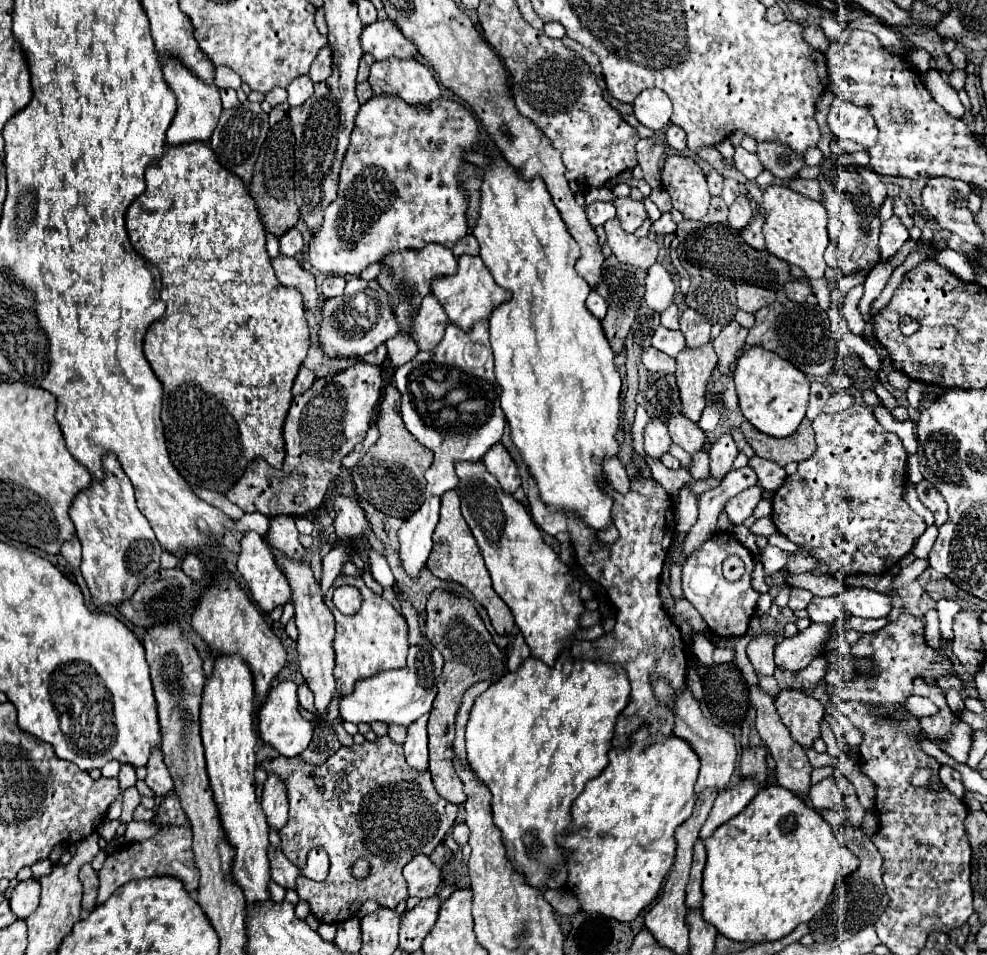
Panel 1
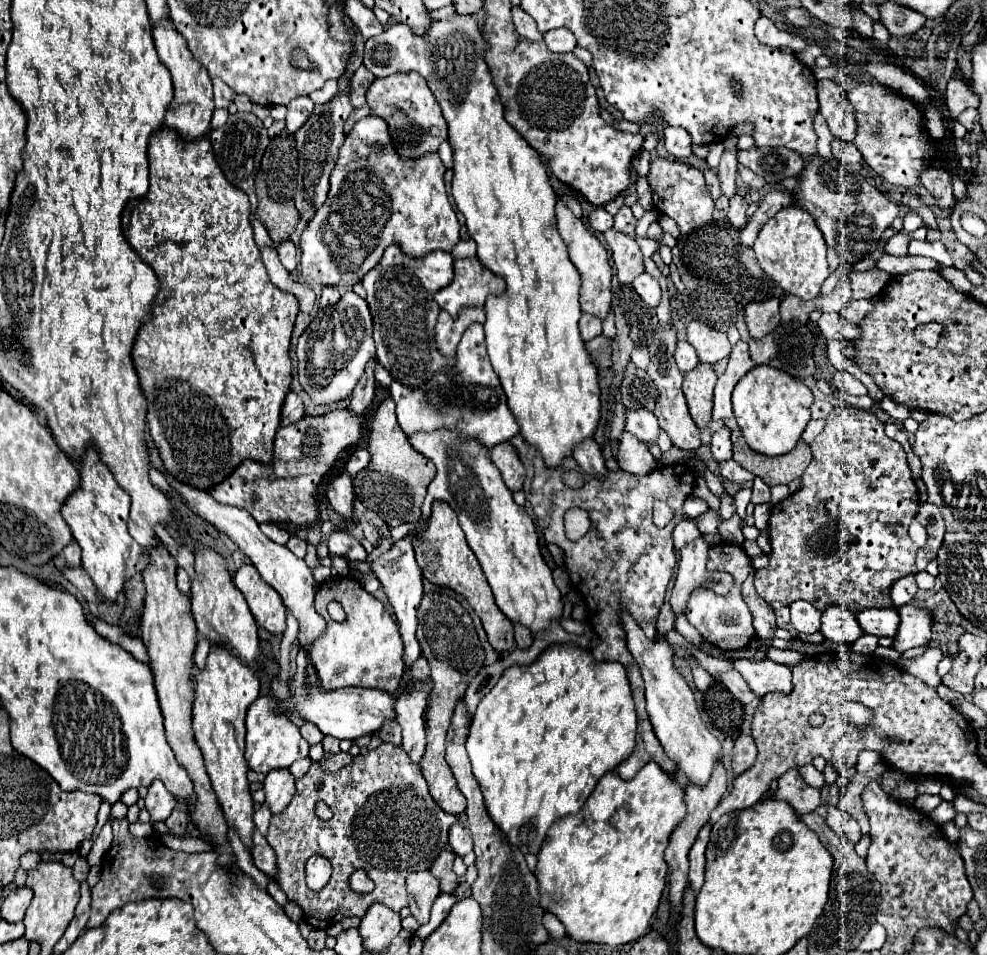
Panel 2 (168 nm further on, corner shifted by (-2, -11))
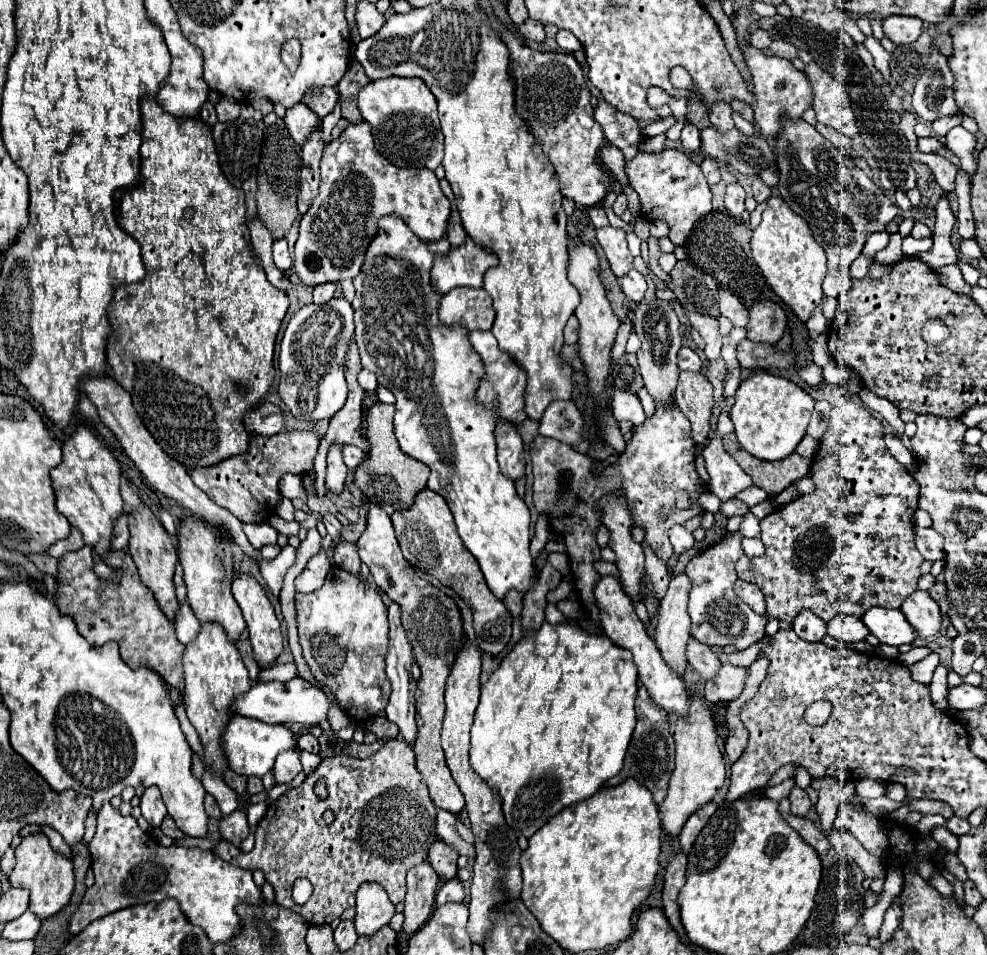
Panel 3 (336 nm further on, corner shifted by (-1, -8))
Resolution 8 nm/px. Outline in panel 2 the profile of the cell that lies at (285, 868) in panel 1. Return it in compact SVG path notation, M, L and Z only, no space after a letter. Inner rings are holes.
M255 829L253 831L253 847L251 847L251 859L257 869L267 873L271 879L275 877L275 853L271 853L271 847L267 845L265 837Z

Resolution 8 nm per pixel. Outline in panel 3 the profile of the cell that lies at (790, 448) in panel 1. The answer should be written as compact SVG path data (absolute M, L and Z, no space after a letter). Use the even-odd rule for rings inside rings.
M734 432L724 436L722 440L724 440L726 452L730 452L730 456L734 456L734 460L742 466L742 470L746 474L750 474L754 484L760 486L762 490L766 490L770 498L774 498L784 488L788 488L794 480L800 480L800 478L808 476L810 466L812 466L810 458L802 458L796 452L792 452L788 458L778 460L778 462L758 460L756 456L750 456L742 450Z

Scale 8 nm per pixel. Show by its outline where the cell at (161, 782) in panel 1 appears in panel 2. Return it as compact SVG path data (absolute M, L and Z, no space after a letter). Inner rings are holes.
M155 781L151 787L149 787L149 793L147 793L147 797L145 797L145 809L149 811L149 815L151 815L151 825L155 827L155 823L159 823L159 821L165 821L169 815L171 815L171 811L175 809L175 799L173 799L173 795L169 793L169 791L165 791L165 785L163 783L159 783L159 781Z

